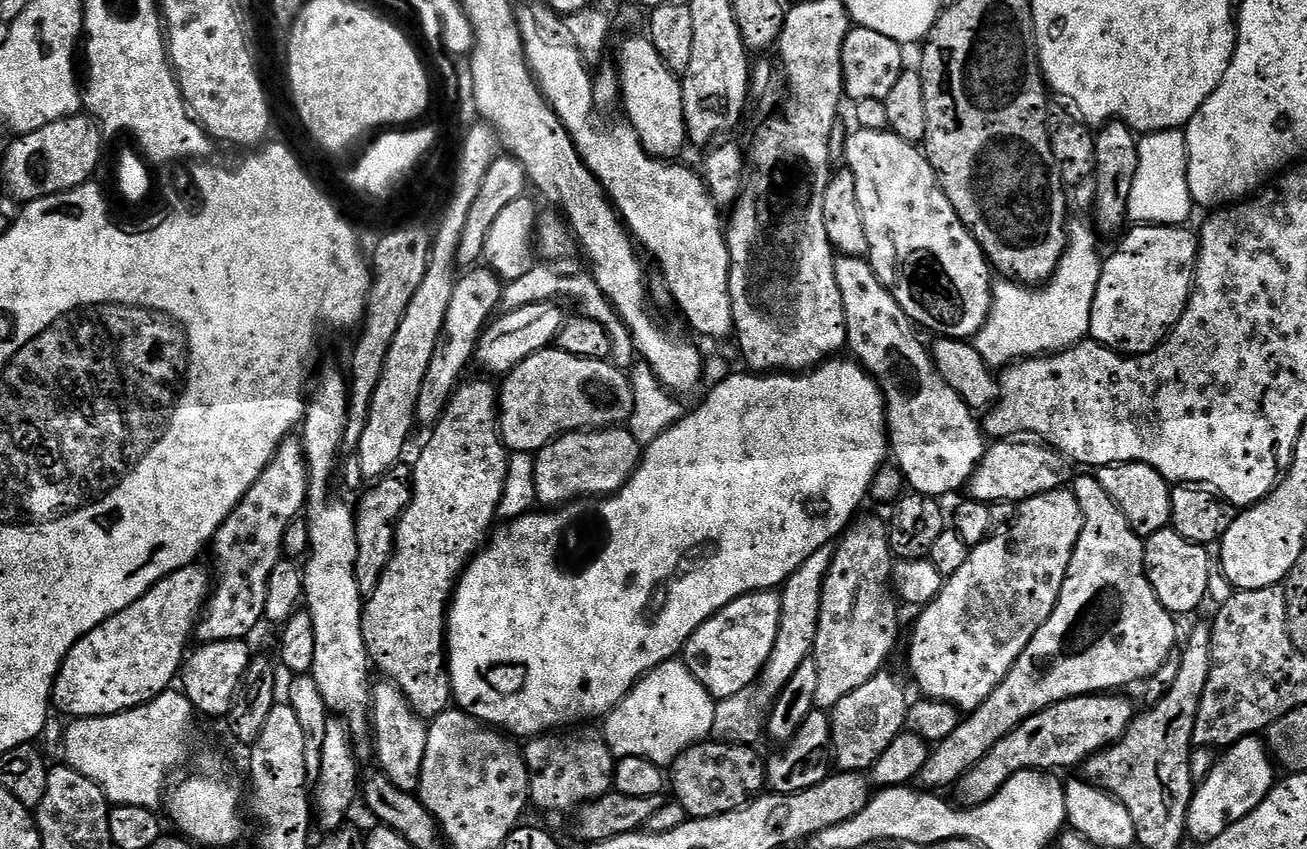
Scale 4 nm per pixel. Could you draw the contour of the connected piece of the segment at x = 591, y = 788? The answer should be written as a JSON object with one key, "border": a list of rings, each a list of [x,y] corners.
{"border":[[[588,726],[585,732],[580,730],[568,730],[563,734],[545,734],[527,741],[528,745],[523,745],[522,751],[524,761],[528,767],[528,795],[533,805],[537,804],[544,812],[564,812],[575,810],[581,804],[588,803],[589,800],[599,800],[607,792],[613,791],[614,777],[616,775],[616,760],[612,751],[608,749],[607,742],[604,741],[603,731]]]}

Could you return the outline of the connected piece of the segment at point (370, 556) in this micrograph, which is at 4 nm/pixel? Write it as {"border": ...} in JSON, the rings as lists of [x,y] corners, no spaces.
{"border":[[[411,463],[397,464],[387,476],[381,476],[371,486],[365,487],[360,505],[355,505],[354,515],[358,538],[356,581],[360,587],[361,597],[368,597],[376,589],[376,584],[384,573],[384,567],[390,562],[392,551],[396,549],[396,525],[400,522],[400,515],[407,510],[412,501],[412,470]]]}

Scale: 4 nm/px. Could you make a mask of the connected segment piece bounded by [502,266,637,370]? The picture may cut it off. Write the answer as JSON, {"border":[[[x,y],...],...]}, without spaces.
{"border":[[[533,266],[528,269],[526,274],[522,274],[522,278],[507,281],[504,284],[503,307],[511,310],[521,308],[527,304],[533,304],[534,302],[542,302],[543,300],[559,301],[561,298],[565,301],[577,300],[580,303],[579,311],[583,315],[594,318],[594,322],[602,322],[602,326],[606,326],[606,330],[610,334],[610,342],[612,343],[611,363],[615,364],[618,368],[631,369],[634,364],[634,357],[637,355],[637,350],[632,341],[630,330],[624,325],[623,320],[620,319],[620,315],[617,314],[610,301],[602,294],[602,290],[597,286],[596,281],[592,279],[591,275],[567,276],[564,272],[555,272],[552,269],[555,267],[544,267],[548,268]]]}

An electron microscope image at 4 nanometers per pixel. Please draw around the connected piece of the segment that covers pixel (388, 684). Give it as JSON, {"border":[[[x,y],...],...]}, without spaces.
{"border":[[[381,679],[380,684],[373,683],[372,702],[370,705],[370,740],[376,743],[376,760],[380,763],[379,771],[398,790],[415,793],[420,787],[422,758],[426,758],[426,738],[428,724],[410,706],[410,702],[396,689],[390,680]]]}

